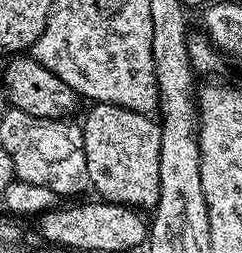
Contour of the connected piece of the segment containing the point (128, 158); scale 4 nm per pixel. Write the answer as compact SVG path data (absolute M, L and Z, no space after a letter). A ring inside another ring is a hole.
M95 103L81 119L83 128L83 148L85 149L85 169L90 190L96 191L104 203L116 203L136 209L154 209L161 193L161 133L162 126L154 123L151 115L142 115L112 103Z

